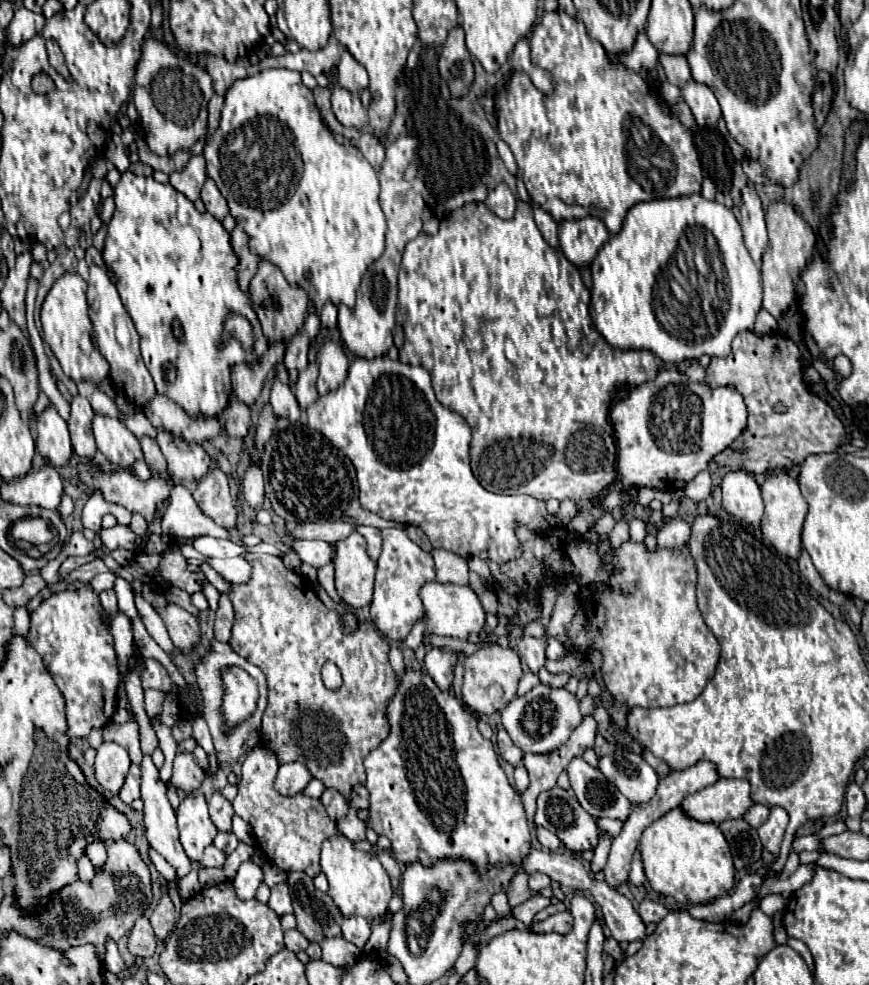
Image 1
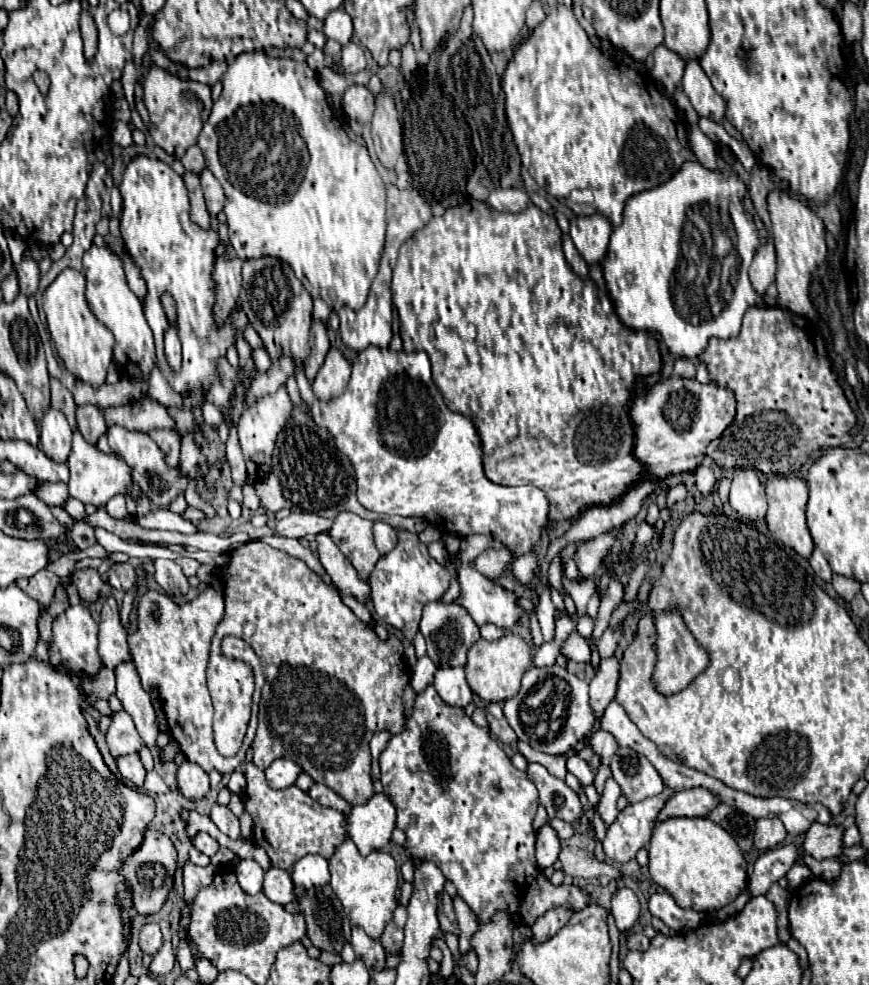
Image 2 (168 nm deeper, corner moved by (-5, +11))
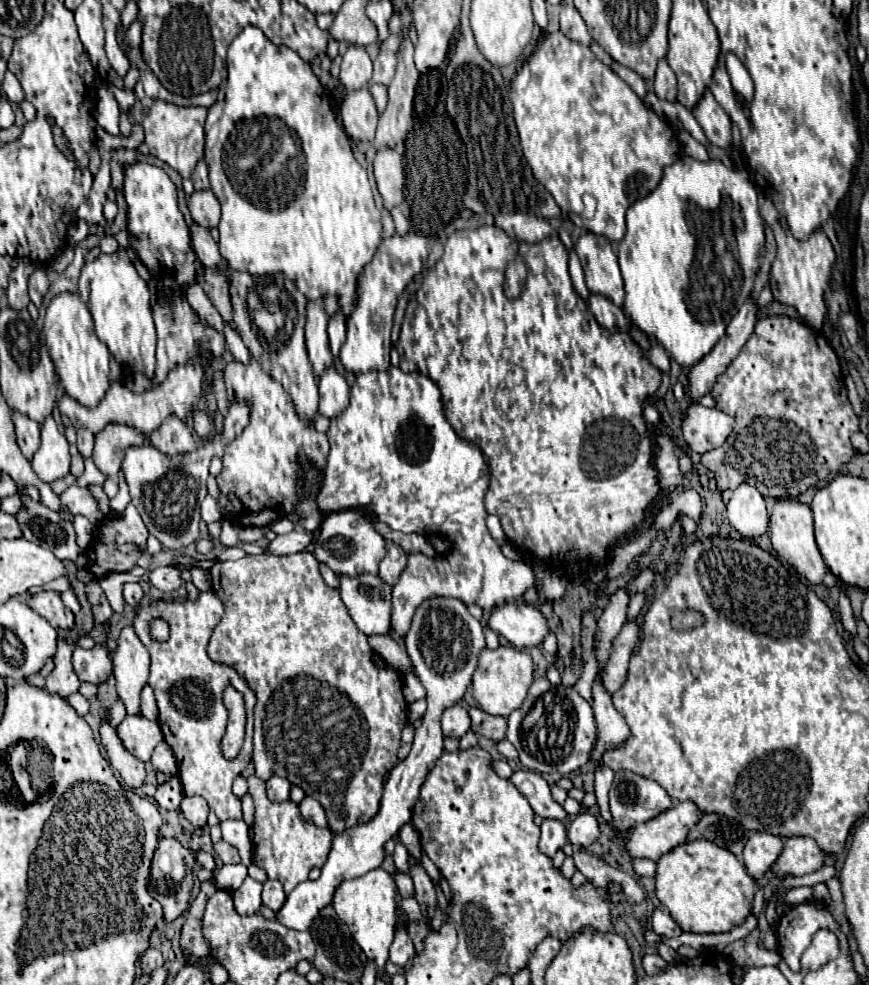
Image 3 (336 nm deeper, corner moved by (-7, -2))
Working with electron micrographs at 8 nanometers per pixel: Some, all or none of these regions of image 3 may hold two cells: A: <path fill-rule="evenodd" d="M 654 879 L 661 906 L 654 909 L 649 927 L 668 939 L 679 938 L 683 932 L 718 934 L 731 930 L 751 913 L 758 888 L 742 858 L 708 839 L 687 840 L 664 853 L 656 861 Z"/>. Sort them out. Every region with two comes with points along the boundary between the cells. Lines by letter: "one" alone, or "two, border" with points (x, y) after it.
A: two, border (660, 906), (667, 911), (684, 931)

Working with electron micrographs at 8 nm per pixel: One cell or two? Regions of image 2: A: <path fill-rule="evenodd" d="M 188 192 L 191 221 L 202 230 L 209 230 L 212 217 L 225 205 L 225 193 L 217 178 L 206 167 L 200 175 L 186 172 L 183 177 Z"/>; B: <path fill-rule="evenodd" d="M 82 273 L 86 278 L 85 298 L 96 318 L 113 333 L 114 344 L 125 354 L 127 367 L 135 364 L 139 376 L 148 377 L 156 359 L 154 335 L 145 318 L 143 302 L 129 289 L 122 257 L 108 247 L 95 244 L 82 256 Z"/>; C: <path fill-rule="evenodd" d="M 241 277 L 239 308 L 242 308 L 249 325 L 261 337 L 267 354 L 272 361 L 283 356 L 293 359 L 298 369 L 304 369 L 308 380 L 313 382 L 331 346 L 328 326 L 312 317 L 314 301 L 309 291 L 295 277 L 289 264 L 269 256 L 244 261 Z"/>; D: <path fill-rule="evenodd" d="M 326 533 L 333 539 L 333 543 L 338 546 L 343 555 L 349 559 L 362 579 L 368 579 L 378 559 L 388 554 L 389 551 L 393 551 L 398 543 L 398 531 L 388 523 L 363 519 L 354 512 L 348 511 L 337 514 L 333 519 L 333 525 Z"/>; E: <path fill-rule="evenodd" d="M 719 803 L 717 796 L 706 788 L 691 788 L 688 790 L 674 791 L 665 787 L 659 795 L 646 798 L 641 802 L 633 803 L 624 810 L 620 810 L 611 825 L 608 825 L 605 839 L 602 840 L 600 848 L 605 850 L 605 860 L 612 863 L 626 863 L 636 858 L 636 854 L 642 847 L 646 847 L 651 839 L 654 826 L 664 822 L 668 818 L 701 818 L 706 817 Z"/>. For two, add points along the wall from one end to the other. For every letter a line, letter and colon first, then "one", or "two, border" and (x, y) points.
A: two, border (200, 175), (199, 185), (202, 196), (206, 209), (212, 216)
B: one
C: two, border (313, 318), (308, 335), (310, 354), (304, 368)
D: two, border (374, 521), (372, 527), (373, 541), (380, 556)
E: two, border (674, 791), (654, 818), (655, 824)

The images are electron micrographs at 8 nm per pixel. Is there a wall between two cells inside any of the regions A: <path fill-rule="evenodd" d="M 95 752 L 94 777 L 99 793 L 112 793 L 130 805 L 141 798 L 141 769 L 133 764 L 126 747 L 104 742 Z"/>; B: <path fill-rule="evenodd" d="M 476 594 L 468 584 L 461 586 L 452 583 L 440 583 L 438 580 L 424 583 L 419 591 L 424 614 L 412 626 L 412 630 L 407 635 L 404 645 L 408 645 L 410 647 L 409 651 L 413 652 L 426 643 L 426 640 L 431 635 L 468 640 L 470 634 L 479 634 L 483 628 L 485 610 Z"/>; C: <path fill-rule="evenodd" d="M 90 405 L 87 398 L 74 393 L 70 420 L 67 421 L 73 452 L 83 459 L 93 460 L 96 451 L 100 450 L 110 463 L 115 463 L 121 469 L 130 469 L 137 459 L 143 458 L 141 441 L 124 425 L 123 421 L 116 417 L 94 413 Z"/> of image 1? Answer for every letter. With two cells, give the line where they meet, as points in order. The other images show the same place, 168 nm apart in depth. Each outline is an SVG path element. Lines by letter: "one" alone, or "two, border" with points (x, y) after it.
A: two, border (132, 764), (129, 766), (127, 775), (118, 791), (119, 795)
B: one
C: two, border (94, 413), (91, 418), (91, 426), (97, 449)

